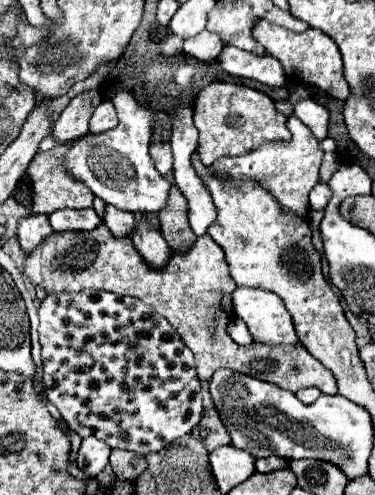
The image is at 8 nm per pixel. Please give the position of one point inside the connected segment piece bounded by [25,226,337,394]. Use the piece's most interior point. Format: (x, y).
(193, 291)

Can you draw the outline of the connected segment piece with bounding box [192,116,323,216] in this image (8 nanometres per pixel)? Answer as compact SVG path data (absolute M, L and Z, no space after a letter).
M295 116L287 120L287 128L291 132L291 142L269 142L261 148L255 148L253 152L247 152L247 156L235 156L225 158L221 156L215 160L213 166L204 166L199 158L192 161L195 172L199 176L207 176L207 172L227 178L253 178L259 182L265 190L269 190L287 212L295 212L299 216L307 216L309 212L309 192L319 182L319 166L323 158L323 150L319 146L319 140L311 134L311 130L299 122Z

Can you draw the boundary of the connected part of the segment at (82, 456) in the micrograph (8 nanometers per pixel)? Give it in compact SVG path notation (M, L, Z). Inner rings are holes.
M89 436L81 442L81 448L77 452L77 466L89 474L89 478L95 478L109 464L109 454L111 448L103 440Z

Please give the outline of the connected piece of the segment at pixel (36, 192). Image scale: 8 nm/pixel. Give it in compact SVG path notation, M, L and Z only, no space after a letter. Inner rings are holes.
M59 144L49 152L39 152L27 168L27 174L33 182L33 214L53 214L59 208L87 209L92 206L83 206L83 204L93 205L95 198L93 192L81 182L75 182L73 176L61 166L61 158L67 152L65 148L67 148L65 144Z

